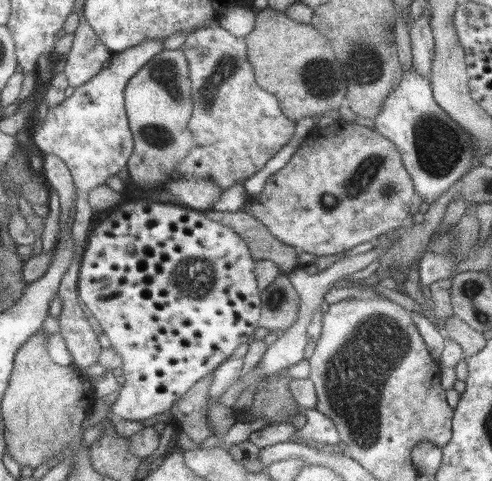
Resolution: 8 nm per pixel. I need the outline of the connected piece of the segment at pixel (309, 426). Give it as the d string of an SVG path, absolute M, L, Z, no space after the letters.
M298 405L297 411L303 413L307 418L306 424L296 431L297 442L302 439L318 441L321 443L332 443L337 445L341 438L333 420L328 416L318 412L316 409L304 408Z

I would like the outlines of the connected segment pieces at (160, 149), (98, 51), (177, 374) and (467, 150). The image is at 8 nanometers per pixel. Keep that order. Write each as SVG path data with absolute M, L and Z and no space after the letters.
M163 49L143 68L140 68L134 77L130 78L125 89L125 109L133 134L134 151L128 159L127 169L136 186L140 186L140 188L156 186L156 184L160 186L162 182L175 174L181 160L190 155L190 149L194 147L193 132L188 126L194 108L190 84L188 61L181 49Z
M84 6L77 14L80 16L80 26L74 32L74 44L67 55L68 59L63 71L68 78L69 86L74 88L86 84L98 75L114 54L88 25L84 17Z
M140 199L136 200L136 202L126 202L125 204L118 205L118 210L114 210L111 214L106 216L106 220L102 220L98 226L96 226L95 230L90 232L90 235L87 239L87 243L82 255L82 264L79 272L79 280L78 280L78 295L79 300L86 304L88 310L92 312L92 314L97 318L100 326L102 326L102 330L104 330L105 335L111 341L112 348L118 352L118 354L123 358L123 376L126 378L125 383L121 386L121 390L119 391L118 398L116 398L116 402L111 406L111 416L113 418L124 420L136 420L143 421L146 418L152 418L152 416L156 416L156 414L162 414L162 412L166 412L171 410L171 406L175 404L176 401L179 401L182 396L186 394L186 391L189 391L190 388L194 386L201 378L208 374L213 374L213 372L220 366L226 359L231 358L232 352L240 346L240 344L244 344L244 342L248 342L250 340L250 336L254 334L259 328L259 320L261 317L261 291L257 286L257 276L255 273L256 261L250 252L249 246L247 242L237 233L234 232L233 228L222 224L221 222L210 220L203 211L192 210L190 208L186 208L178 205L176 202L174 203L162 203L162 202L154 202L149 199Z
M414 67L402 72L400 85L389 94L380 114L373 121L376 132L388 138L396 146L404 168L414 183L415 191L423 201L427 201L429 204L450 190L452 185L463 178L464 174L472 168L471 164L474 160L474 152L476 152L472 136L467 134L468 130L464 130L459 124L456 124L447 115L447 112L440 108L440 105L434 100L431 80L418 75Z

